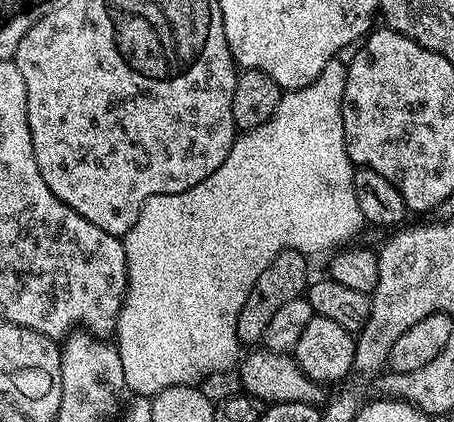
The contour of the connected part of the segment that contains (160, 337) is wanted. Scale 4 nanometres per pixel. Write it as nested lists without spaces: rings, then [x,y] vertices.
[[[339,58],[330,60],[316,80],[309,82],[309,86],[284,91],[280,95],[277,110],[273,110],[273,114],[266,122],[236,135],[235,144],[229,150],[225,162],[221,162],[221,166],[217,166],[217,170],[213,170],[213,174],[209,174],[209,178],[205,178],[205,182],[197,182],[197,186],[193,186],[181,194],[161,194],[149,198],[149,202],[145,202],[141,214],[137,214],[137,222],[133,222],[127,235],[122,237],[127,263],[127,292],[123,295],[119,319],[115,321],[114,335],[119,336],[117,347],[128,393],[150,398],[169,386],[194,385],[202,376],[215,376],[218,372],[229,371],[231,367],[232,371],[241,360],[237,318],[241,314],[241,306],[245,306],[245,302],[249,298],[249,290],[253,290],[253,282],[257,282],[257,278],[261,278],[261,270],[265,270],[265,266],[269,266],[269,262],[273,262],[273,258],[277,258],[277,254],[281,254],[284,248],[292,248],[304,254],[323,252],[326,248],[335,250],[354,241],[351,239],[362,228],[365,228],[361,206],[357,206],[357,194],[353,190],[355,173],[352,162],[347,156],[343,137],[343,95],[345,94],[347,64],[341,61],[342,59]]]

